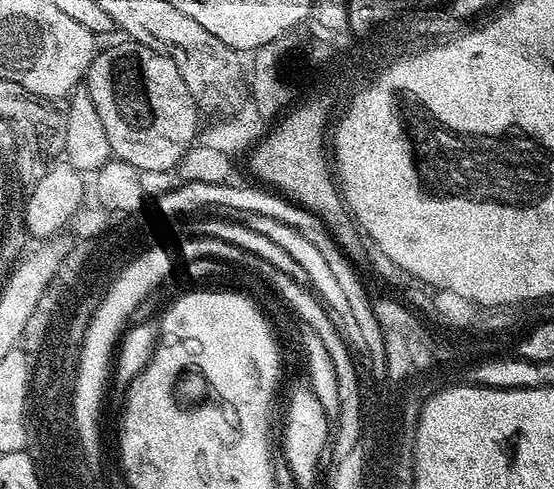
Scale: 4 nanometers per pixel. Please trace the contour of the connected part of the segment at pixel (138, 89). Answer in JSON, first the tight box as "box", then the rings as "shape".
{"box":[85,39,201,174],"shape":[[[123,39],[120,45],[111,45],[108,49],[100,48],[88,67],[85,88],[93,99],[93,107],[97,107],[97,115],[101,115],[112,154],[144,174],[167,173],[170,169],[172,172],[182,163],[187,150],[196,144],[201,109],[185,87],[176,64],[165,55],[130,39]]]}

